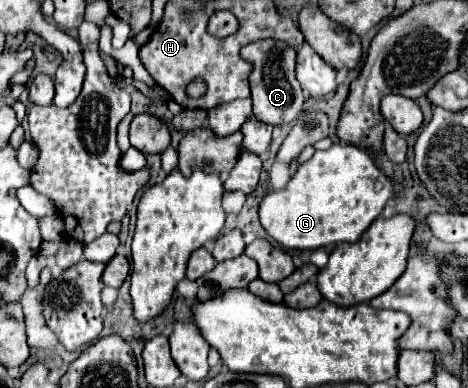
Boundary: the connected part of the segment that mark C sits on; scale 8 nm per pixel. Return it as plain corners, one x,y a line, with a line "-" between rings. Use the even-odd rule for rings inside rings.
264,39
246,45
240,55
254,65
250,75
250,89
252,89
252,115
268,125
282,125
290,123
298,117
304,105
304,95
300,83
296,79
296,51
288,49
286,43
276,43
274,39

